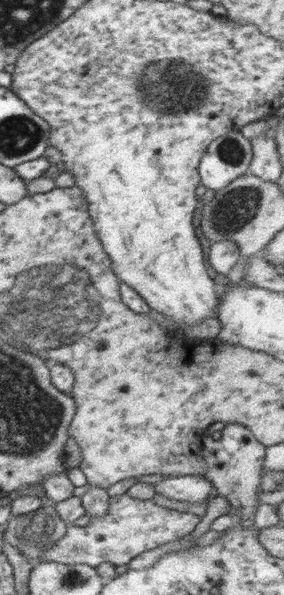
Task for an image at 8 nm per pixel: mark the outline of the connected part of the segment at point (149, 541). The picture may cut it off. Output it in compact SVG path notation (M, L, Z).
M117 495L110 497L109 510L105 516L99 516L90 519L87 527L76 527L69 525L65 537L55 542L53 547L48 545L47 551L41 553L36 561L56 561L57 563L67 564L85 564L96 568L100 563L109 562L114 566L128 565L133 557L155 549L159 546L170 542L179 541L180 538L189 536L200 523L200 515L198 511L193 513L179 513L179 511L171 511L156 505L154 500L140 501L129 497L129 495Z

